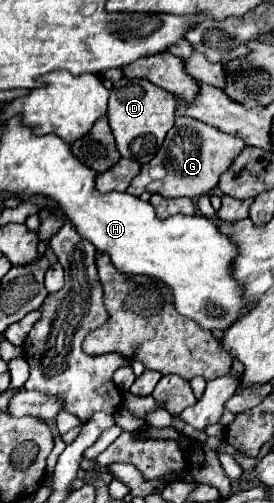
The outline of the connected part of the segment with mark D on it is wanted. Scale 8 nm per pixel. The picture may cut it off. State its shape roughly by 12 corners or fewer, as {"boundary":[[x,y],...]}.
{"boundary":[[121,79],[109,125],[121,157],[147,165],[175,121],[173,93]]}

